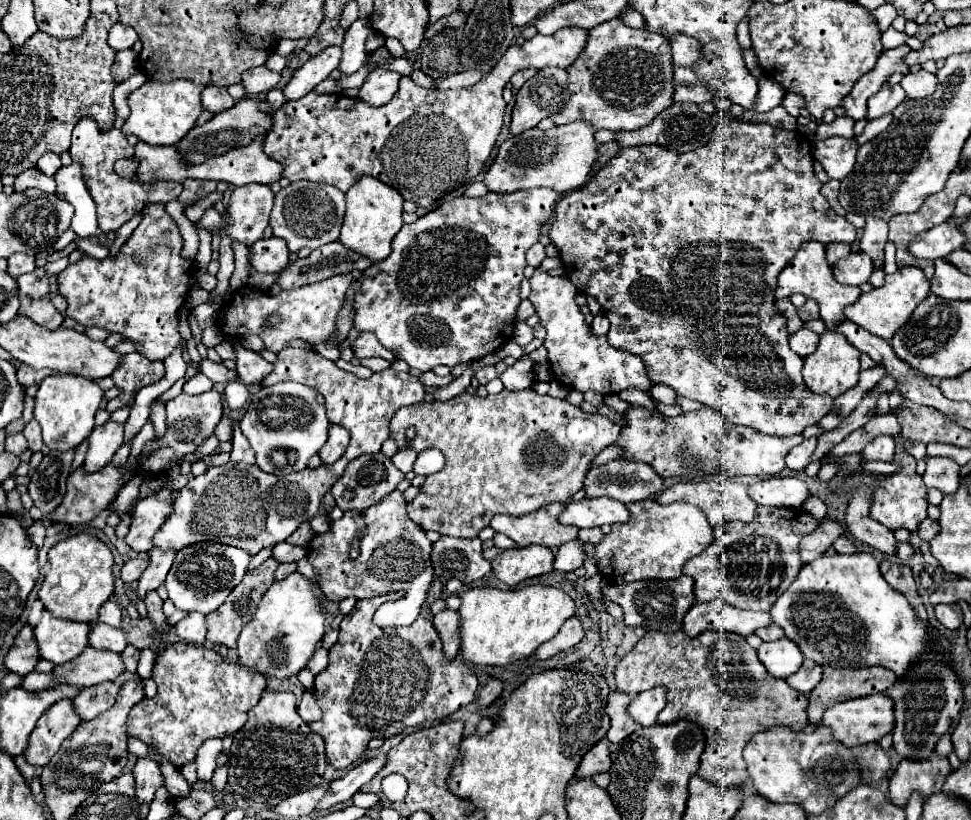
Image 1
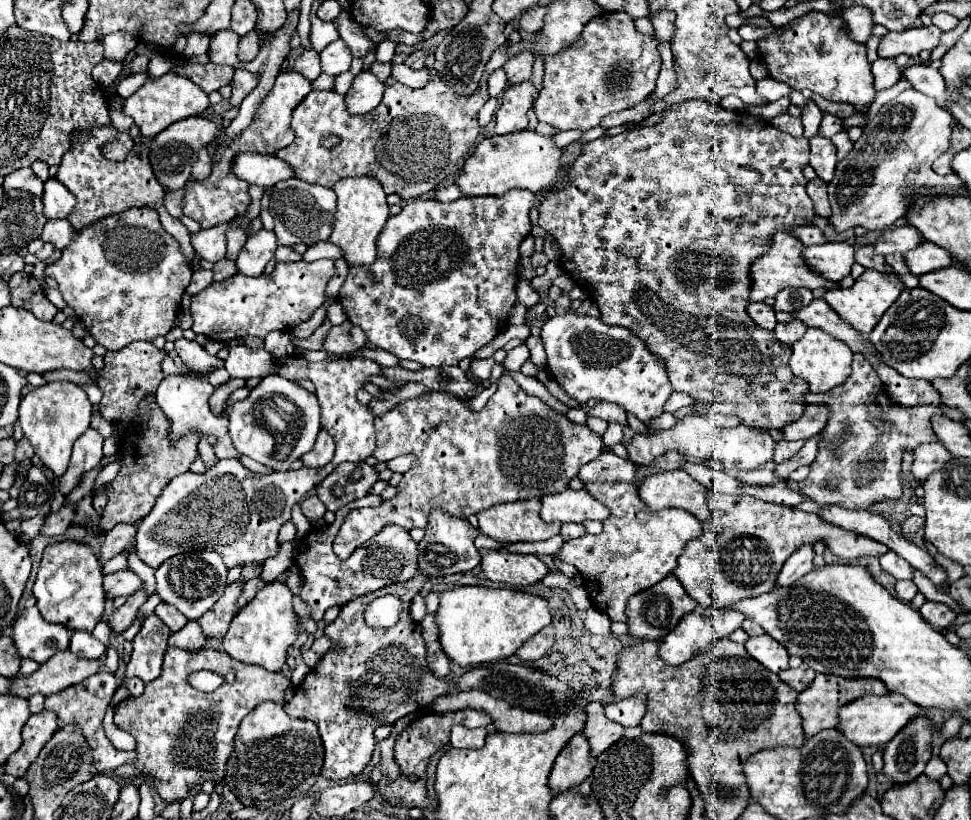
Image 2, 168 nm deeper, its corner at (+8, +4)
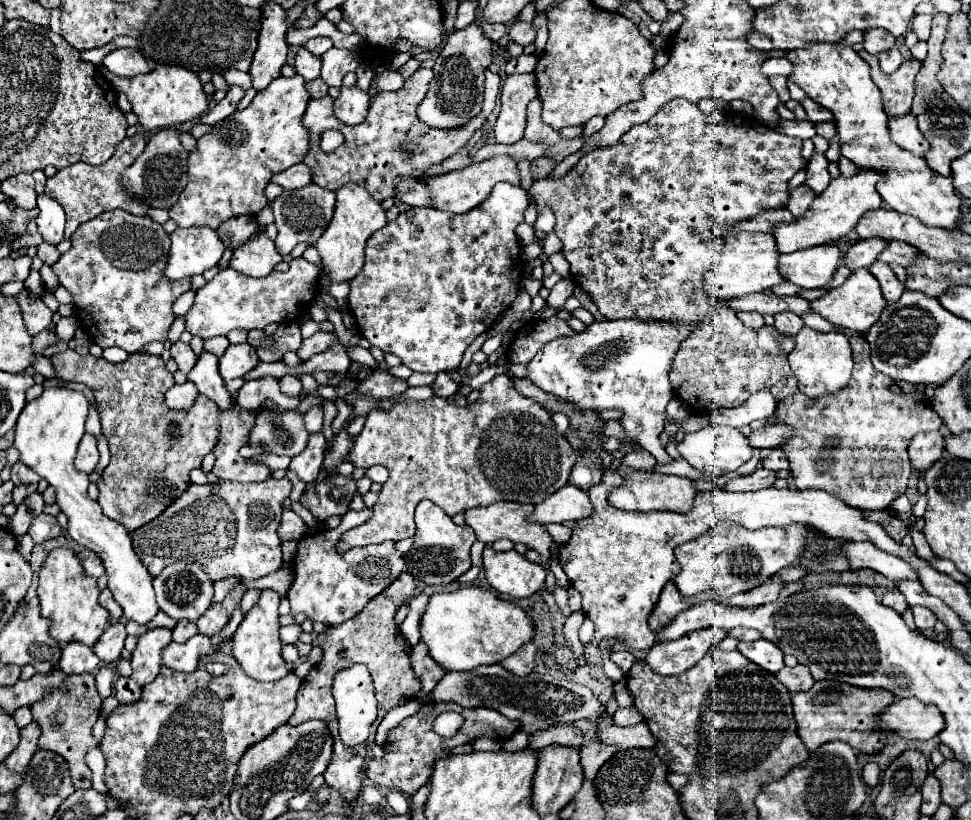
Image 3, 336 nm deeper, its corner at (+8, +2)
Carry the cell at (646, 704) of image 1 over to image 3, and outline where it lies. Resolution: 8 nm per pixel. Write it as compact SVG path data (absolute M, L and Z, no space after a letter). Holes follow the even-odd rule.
M635 707L617 709L615 715L613 715L613 723L619 725L619 727L629 727L629 725L635 725L639 721L643 721L643 717L641 717L641 713Z

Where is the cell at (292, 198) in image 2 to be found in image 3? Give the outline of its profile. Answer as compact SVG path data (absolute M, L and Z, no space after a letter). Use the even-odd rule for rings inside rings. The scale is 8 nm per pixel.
M305 185L301 189L287 189L283 191L273 203L273 215L275 215L275 225L279 229L279 235L275 239L275 247L281 255L289 255L291 249L297 243L307 243L315 245L317 239L323 235L323 231L329 227L333 209L335 209L335 193L321 189L319 185Z

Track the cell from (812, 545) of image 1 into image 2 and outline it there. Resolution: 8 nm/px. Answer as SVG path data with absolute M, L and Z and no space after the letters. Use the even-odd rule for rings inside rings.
M811 545L799 547L787 559L787 563L783 563L783 569L779 573L779 579L775 581L775 587L789 587L791 583L795 583L803 575L807 575L813 569L813 557L815 555L813 555L813 547Z

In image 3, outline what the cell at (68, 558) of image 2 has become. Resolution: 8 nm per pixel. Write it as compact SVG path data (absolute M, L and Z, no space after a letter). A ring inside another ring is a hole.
M69 547L53 549L47 555L39 571L37 595L41 601L41 615L53 621L49 633L53 639L59 641L59 645L65 645L69 641L81 641L91 647L101 637L103 629L109 625L109 613L99 605L99 593L101 589L97 587L97 579L85 573L81 559Z

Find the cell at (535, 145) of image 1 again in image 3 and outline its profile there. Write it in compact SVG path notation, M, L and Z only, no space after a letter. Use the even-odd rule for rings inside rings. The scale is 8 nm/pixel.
M497 155L479 163L471 163L469 167L445 173L445 175L437 175L437 177L429 177L427 179L427 187L431 189L431 195L435 199L435 209L443 209L443 211L451 211L451 213L467 213L469 209L477 207L481 201L485 201L493 189L495 183L499 181L507 181L511 185L521 185L521 175L519 175L519 167L517 161L509 155Z

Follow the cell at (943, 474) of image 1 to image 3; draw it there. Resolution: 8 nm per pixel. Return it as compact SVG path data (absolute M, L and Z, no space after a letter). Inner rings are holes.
M931 431L931 433L919 433L911 439L909 445L909 461L911 467L919 473L927 471L935 461L939 461L943 453L943 431Z

